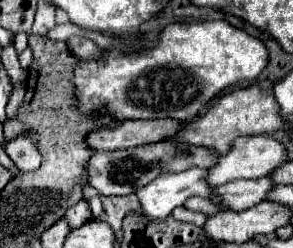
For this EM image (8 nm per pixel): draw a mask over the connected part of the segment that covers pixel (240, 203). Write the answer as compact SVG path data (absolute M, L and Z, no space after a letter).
M266 175L252 181L232 181L232 183L220 185L216 187L216 193L222 195L222 199L226 201L226 207L230 207L232 211L242 211L246 207L254 207L266 201L274 187L276 185L272 183L270 175Z

